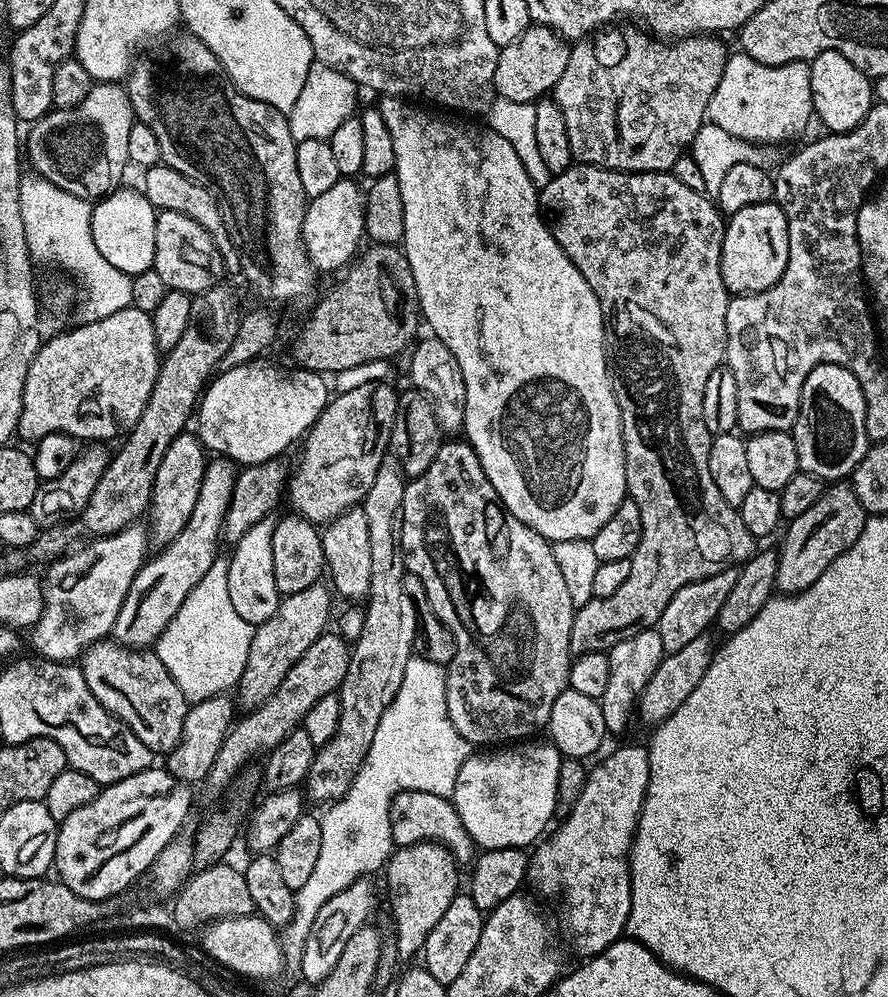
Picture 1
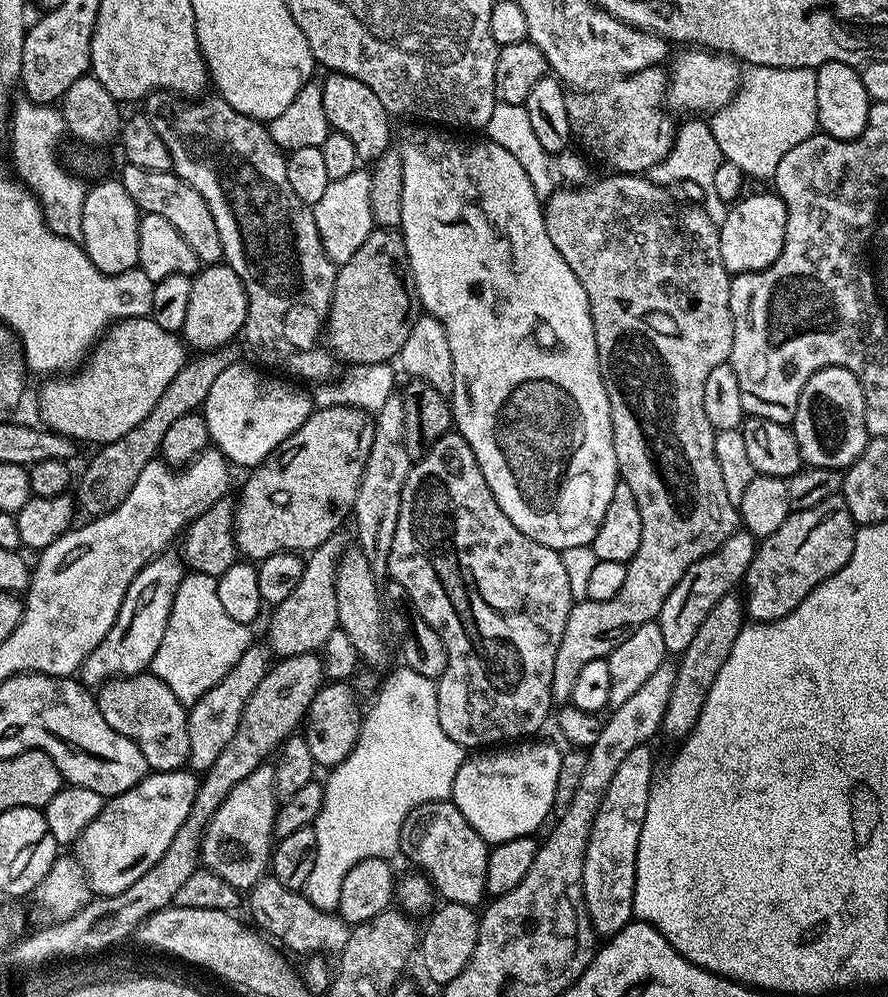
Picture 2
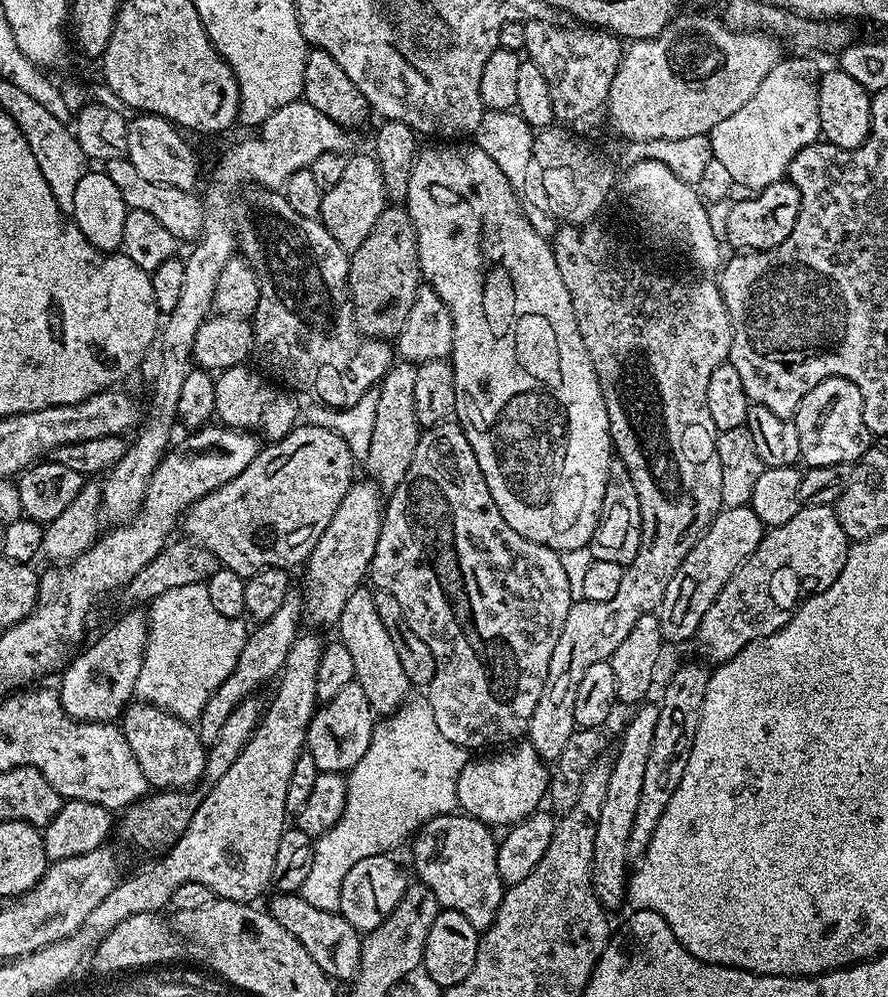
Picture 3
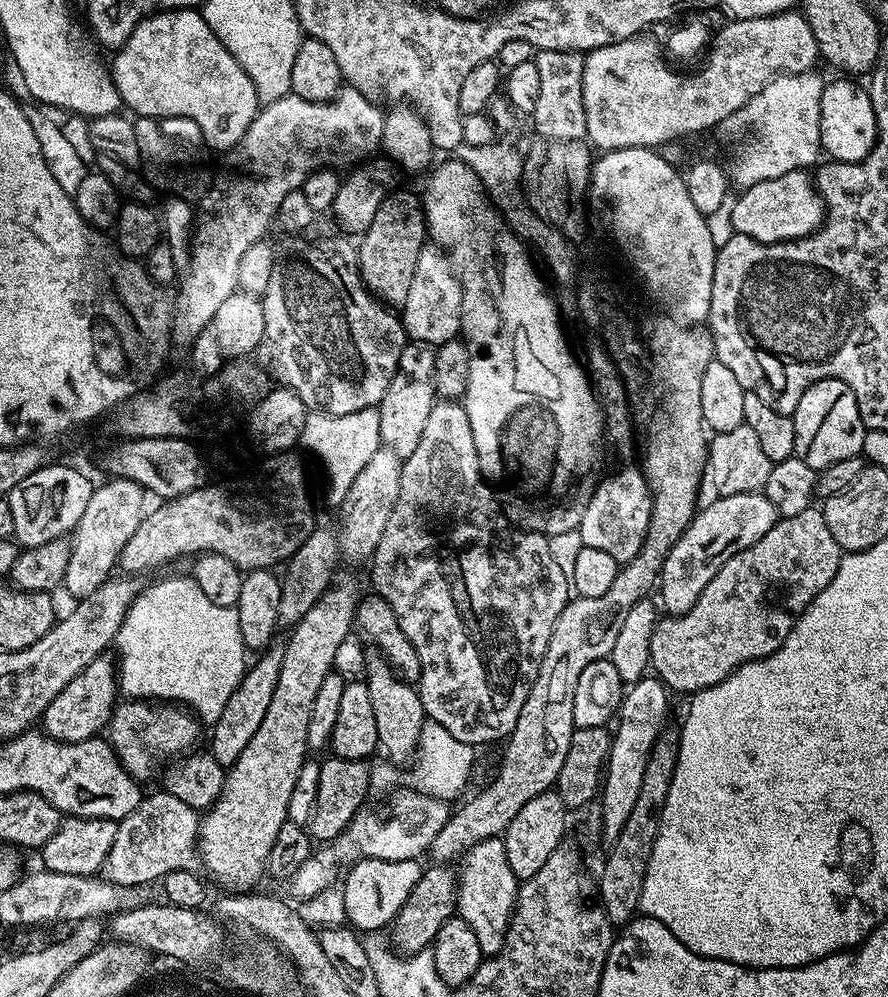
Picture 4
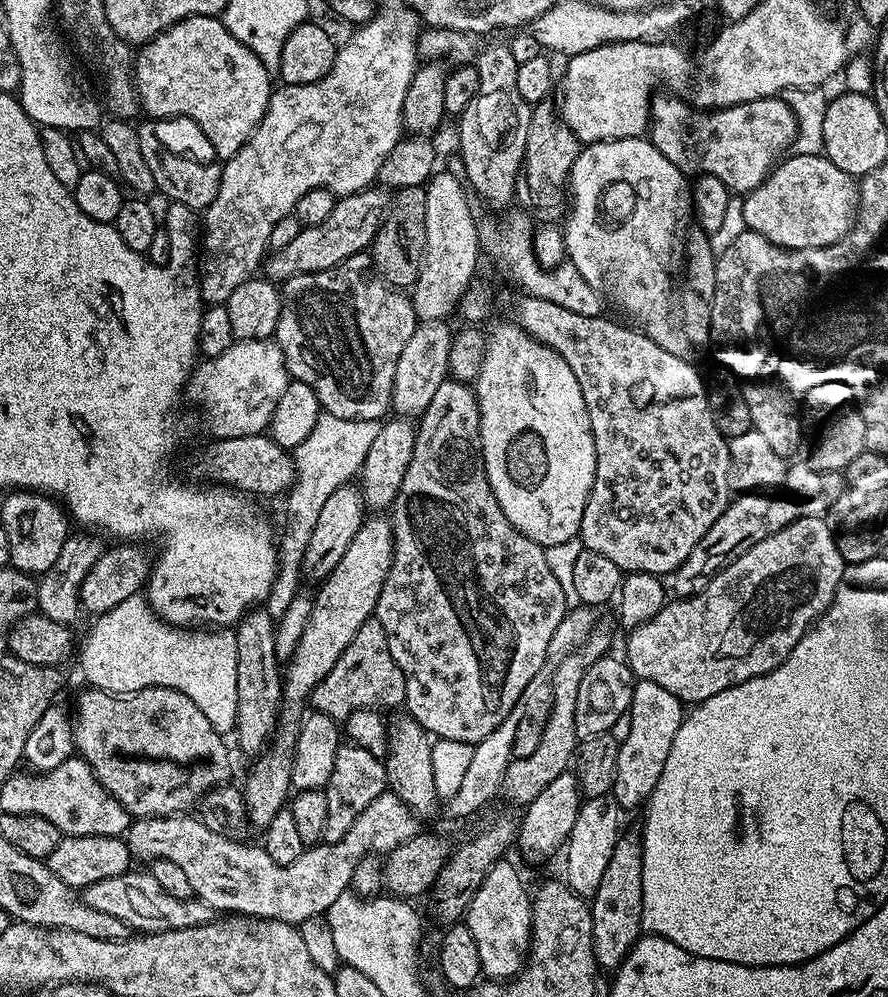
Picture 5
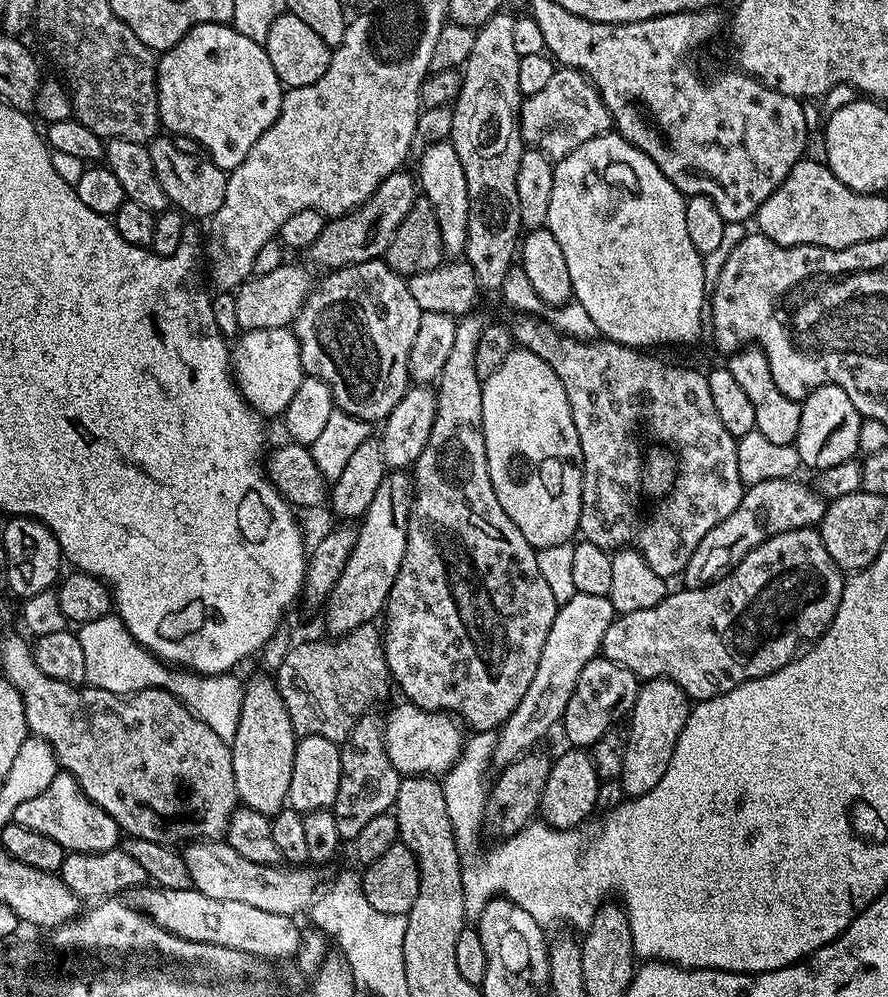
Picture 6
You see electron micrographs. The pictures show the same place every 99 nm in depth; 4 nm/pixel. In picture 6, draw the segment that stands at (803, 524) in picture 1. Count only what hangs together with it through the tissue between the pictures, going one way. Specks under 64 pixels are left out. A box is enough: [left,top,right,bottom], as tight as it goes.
[600,526,845,701]

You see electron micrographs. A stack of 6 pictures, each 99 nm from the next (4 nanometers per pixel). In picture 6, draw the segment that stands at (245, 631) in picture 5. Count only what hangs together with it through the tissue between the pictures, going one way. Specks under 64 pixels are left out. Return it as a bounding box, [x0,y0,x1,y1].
[230,675,298,818]

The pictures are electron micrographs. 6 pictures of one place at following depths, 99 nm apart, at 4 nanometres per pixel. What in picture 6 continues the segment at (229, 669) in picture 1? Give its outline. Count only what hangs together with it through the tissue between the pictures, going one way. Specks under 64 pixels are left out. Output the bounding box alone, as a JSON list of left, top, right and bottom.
[78,614,244,745]

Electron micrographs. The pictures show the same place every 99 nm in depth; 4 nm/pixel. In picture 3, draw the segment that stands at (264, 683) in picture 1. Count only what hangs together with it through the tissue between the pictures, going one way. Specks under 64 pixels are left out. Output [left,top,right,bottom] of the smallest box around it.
[303,483,382,625]

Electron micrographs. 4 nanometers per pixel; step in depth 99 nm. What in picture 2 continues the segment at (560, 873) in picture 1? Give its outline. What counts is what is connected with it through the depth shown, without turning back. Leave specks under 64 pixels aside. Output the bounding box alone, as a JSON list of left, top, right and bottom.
[584,744,654,938]

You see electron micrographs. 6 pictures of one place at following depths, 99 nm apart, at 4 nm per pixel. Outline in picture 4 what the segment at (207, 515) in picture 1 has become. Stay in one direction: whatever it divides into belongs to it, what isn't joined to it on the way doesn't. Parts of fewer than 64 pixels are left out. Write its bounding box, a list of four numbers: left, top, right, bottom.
[42,658,118,744]

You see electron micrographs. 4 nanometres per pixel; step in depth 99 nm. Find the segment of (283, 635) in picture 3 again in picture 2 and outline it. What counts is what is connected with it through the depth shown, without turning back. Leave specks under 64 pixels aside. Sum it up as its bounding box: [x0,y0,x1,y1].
[187,642,274,774]

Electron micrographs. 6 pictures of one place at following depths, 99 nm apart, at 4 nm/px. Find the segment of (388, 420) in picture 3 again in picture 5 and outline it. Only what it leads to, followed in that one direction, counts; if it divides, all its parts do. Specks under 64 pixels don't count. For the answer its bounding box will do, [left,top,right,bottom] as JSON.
[391,320,453,418]

